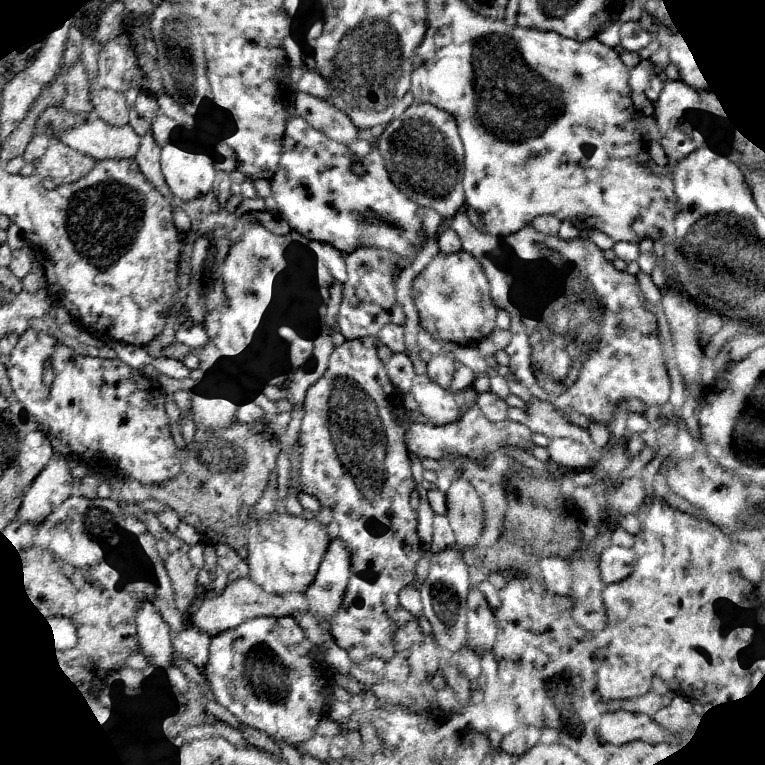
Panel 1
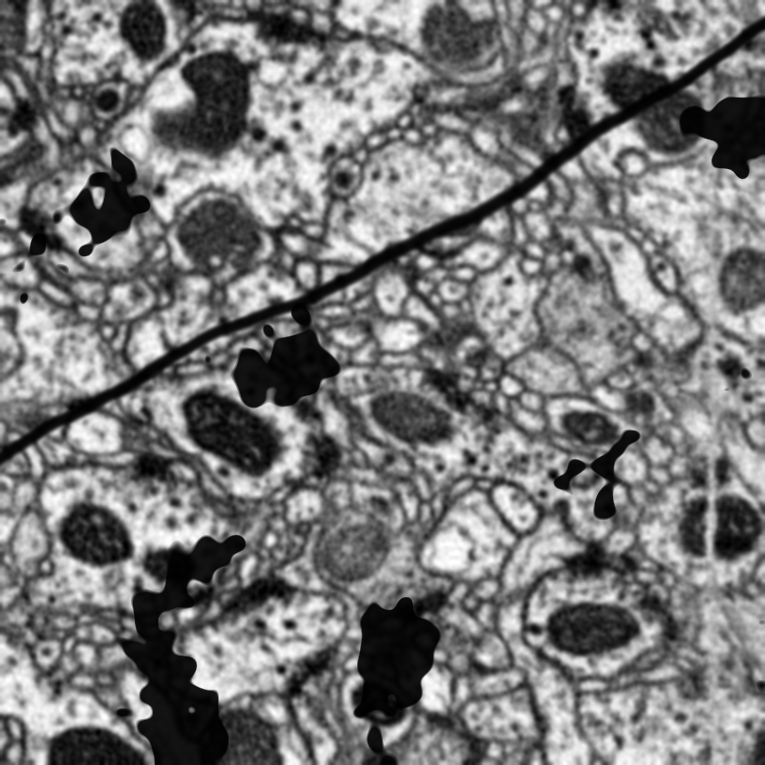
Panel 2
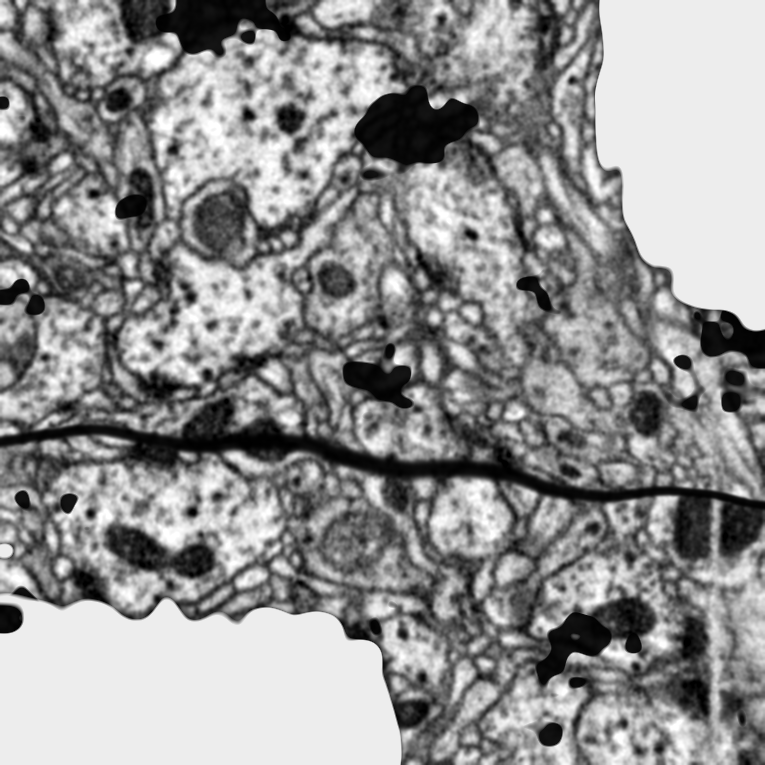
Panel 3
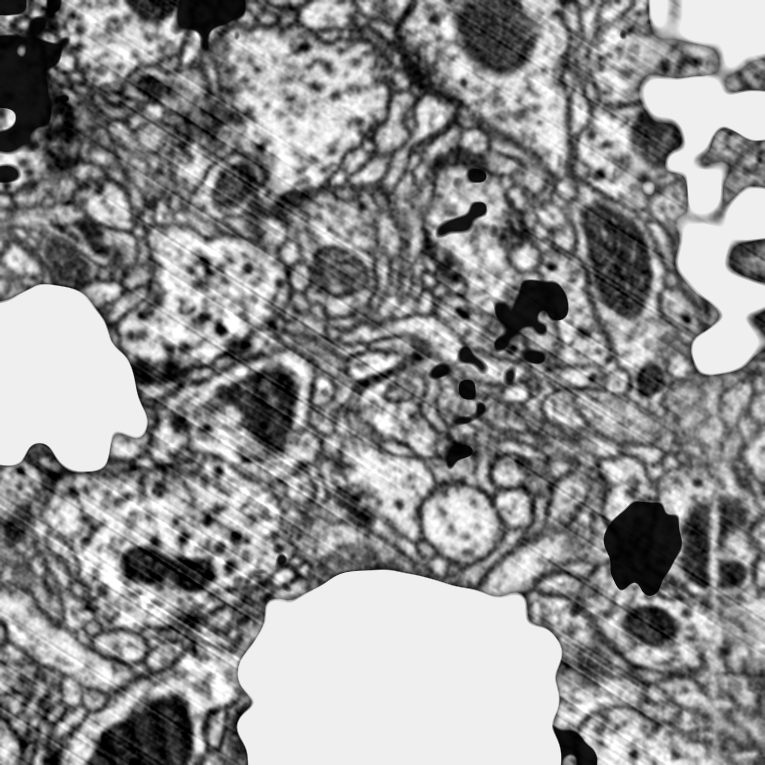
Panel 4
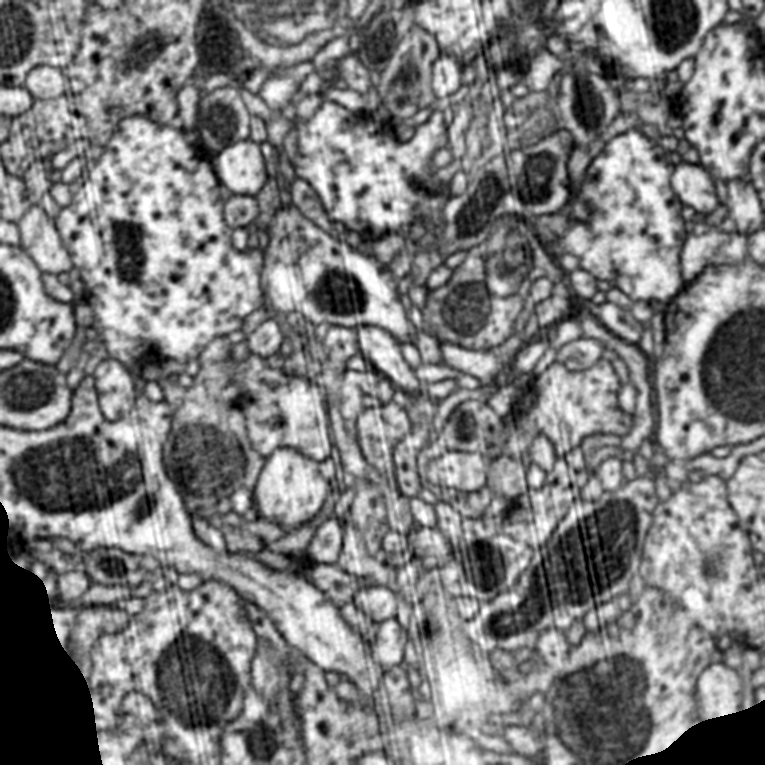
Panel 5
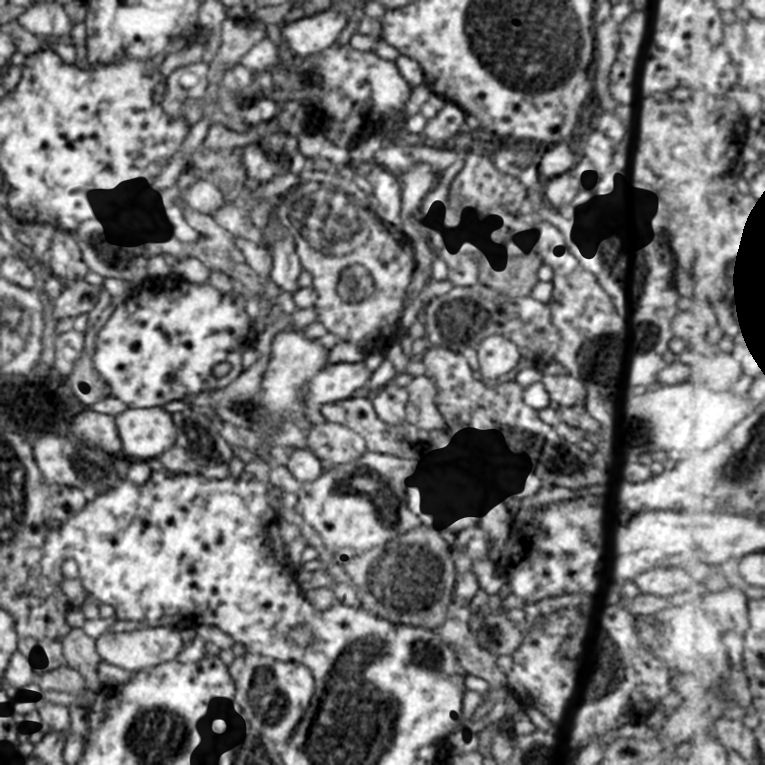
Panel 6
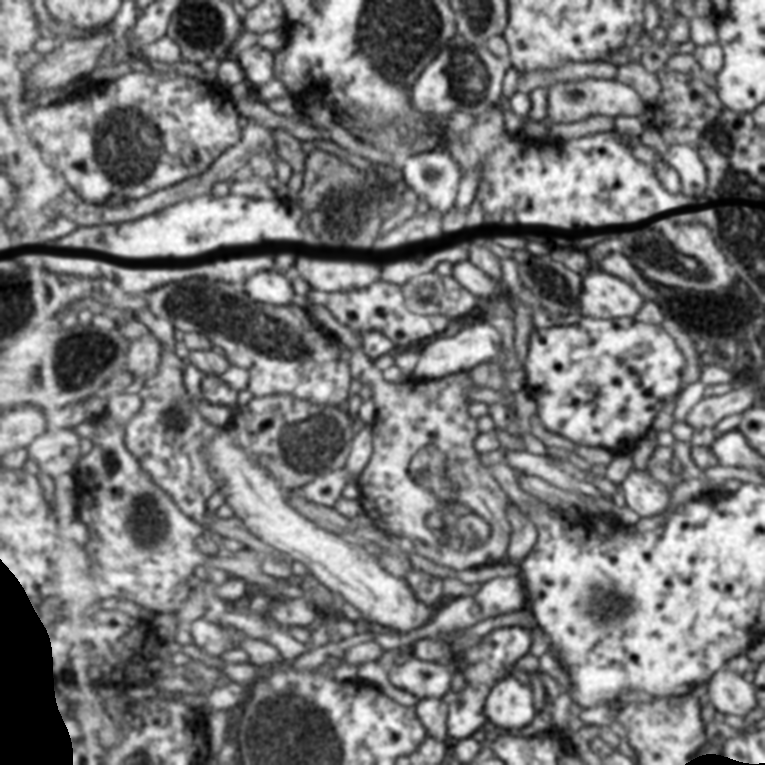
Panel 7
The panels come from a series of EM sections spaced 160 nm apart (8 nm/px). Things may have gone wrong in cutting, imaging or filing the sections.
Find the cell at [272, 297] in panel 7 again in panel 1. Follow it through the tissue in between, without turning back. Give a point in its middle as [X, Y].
[324, 596]

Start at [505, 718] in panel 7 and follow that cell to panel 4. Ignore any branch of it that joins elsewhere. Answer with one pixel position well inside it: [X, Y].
[328, 12]

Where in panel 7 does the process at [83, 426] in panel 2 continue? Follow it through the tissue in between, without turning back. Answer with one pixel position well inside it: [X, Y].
[603, 295]

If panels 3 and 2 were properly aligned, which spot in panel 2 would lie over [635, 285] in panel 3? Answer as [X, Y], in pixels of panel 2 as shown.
[631, 266]

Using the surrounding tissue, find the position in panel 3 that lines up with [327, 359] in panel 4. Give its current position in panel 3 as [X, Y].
[326, 376]

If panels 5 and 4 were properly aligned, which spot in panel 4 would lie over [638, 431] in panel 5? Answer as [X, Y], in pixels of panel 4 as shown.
[522, 163]

